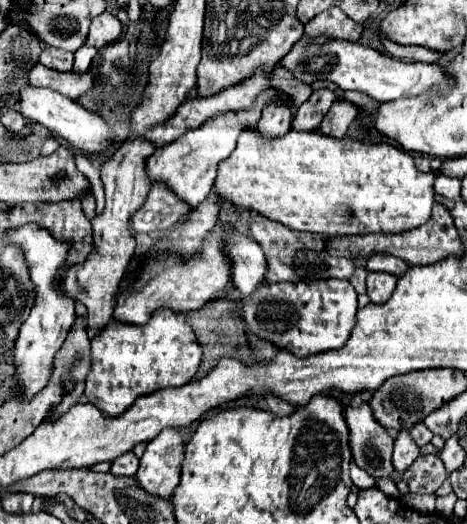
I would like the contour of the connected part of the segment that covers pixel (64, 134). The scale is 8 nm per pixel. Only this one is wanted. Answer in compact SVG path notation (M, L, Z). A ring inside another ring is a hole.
M32 85L22 87L20 89L20 113L24 117L44 125L54 137L68 139L74 149L84 151L84 153L98 153L98 151L106 149L106 145L112 137L108 125L102 121L100 115L84 109L76 101L72 101L56 91L48 91L46 87L32 87Z

